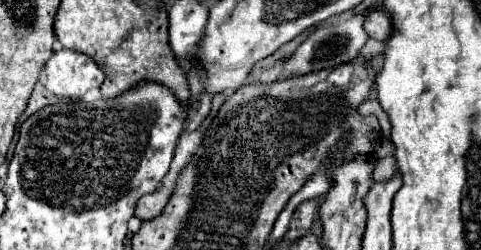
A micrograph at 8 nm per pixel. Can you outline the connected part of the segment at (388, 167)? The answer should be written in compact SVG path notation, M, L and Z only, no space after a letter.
M386 155L386 157L380 157L380 159L374 159L374 165L376 165L376 169L374 169L374 179L376 181L386 181L398 171L394 155Z

